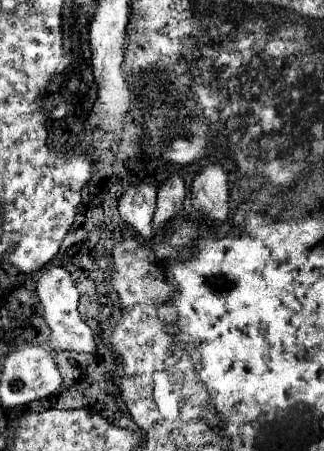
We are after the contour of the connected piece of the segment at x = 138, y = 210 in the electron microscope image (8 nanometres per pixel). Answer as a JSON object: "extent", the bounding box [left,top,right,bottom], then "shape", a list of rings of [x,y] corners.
{"extent":[118,183,156,239],"shape":[[[136,183],[130,185],[118,201],[118,211],[122,219],[132,225],[144,239],[154,235],[152,217],[156,209],[156,185],[154,183]]]}

